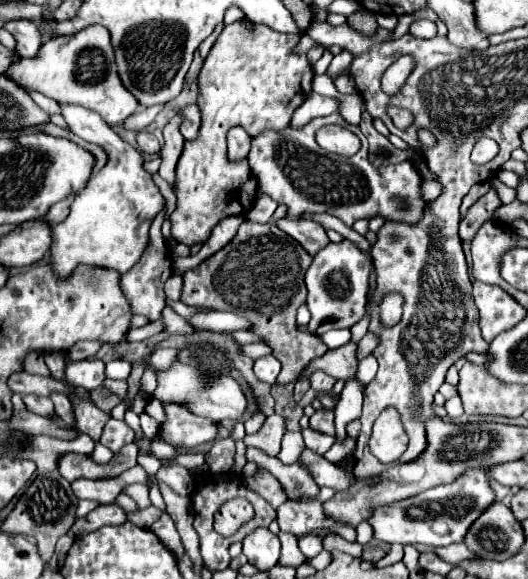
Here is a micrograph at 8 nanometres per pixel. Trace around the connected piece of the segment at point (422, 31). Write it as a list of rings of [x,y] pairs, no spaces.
[[[419,19],[419,21],[415,21],[415,23],[409,27],[409,33],[415,35],[415,37],[425,37],[425,39],[429,39],[429,37],[435,37],[435,35],[437,35],[437,25],[431,23],[431,21]]]

